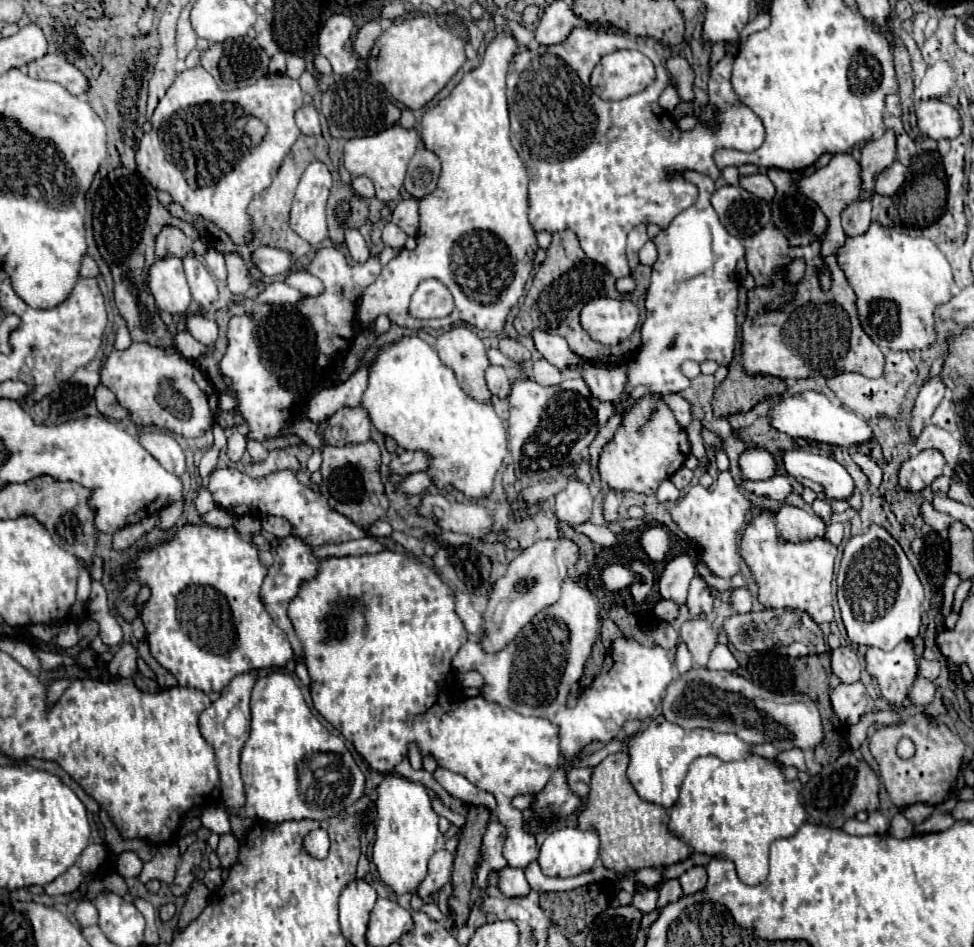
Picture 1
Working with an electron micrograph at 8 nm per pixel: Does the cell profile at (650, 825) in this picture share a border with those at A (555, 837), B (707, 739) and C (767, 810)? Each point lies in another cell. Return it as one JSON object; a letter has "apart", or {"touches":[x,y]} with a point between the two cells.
{"A":{"touches":[598,838]},"B":{"touches":[635,788]},"C":{"touches":[676,835]}}

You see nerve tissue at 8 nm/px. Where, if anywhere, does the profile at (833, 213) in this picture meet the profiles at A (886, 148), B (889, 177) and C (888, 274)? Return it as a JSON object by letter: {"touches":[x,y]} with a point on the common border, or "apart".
{"A":{"touches":[860,180]},"B":"apart","C":{"touches":[841,246]}}

